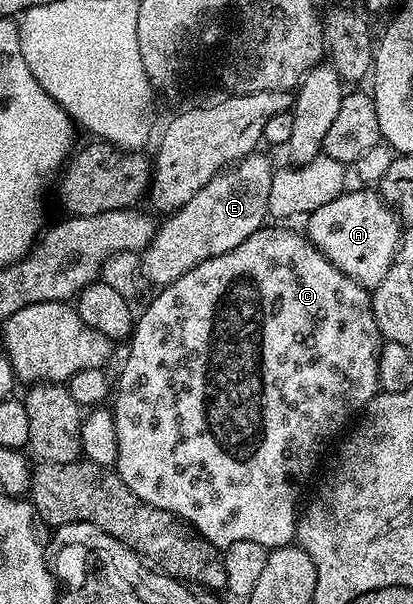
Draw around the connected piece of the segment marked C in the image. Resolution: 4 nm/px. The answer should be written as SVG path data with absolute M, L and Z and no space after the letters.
M260 229L248 236L244 244L236 244L236 248L196 264L172 284L161 287L155 293L158 295L147 304L146 311L137 315L128 339L130 351L118 374L118 391L115 389L112 394L119 477L137 498L174 514L183 523L191 522L199 535L219 548L228 548L237 542L255 542L267 548L291 545L298 533L302 489L309 484L322 453L334 437L337 439L351 425L355 415L380 393L380 335L367 287L340 272L309 237L299 234L290 230Z

